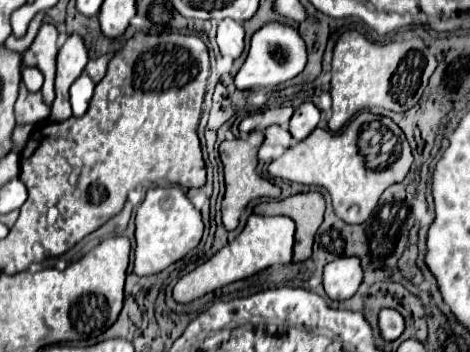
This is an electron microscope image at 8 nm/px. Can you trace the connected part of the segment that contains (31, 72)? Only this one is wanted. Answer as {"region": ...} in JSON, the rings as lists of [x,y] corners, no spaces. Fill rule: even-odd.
{"region":[[[23,67],[21,79],[29,91],[39,91],[43,85],[43,73],[37,67]]]}

